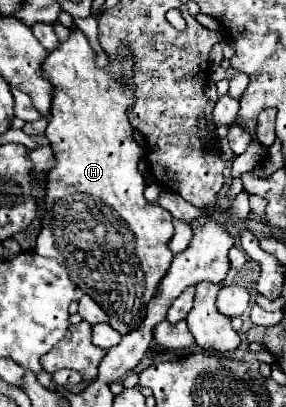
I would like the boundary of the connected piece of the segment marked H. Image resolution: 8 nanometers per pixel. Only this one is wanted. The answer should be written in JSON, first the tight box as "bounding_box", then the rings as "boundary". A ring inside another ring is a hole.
{"bounding_box":[36,31,174,335],"boundary":[[[72,31],[68,41],[60,43],[56,51],[48,53],[42,71],[44,77],[54,85],[52,99],[52,119],[46,129],[46,137],[56,153],[58,165],[48,173],[46,185],[46,215],[40,237],[36,241],[36,253],[44,257],[54,257],[66,267],[74,285],[90,295],[110,317],[110,325],[128,335],[144,321],[146,305],[158,295],[160,279],[166,275],[172,251],[168,247],[174,227],[172,215],[154,207],[144,199],[144,179],[138,171],[138,161],[142,157],[142,147],[132,135],[132,125],[128,121],[128,107],[134,103],[132,89],[116,81],[108,69],[98,69],[94,65],[94,51],[82,31]]]}

